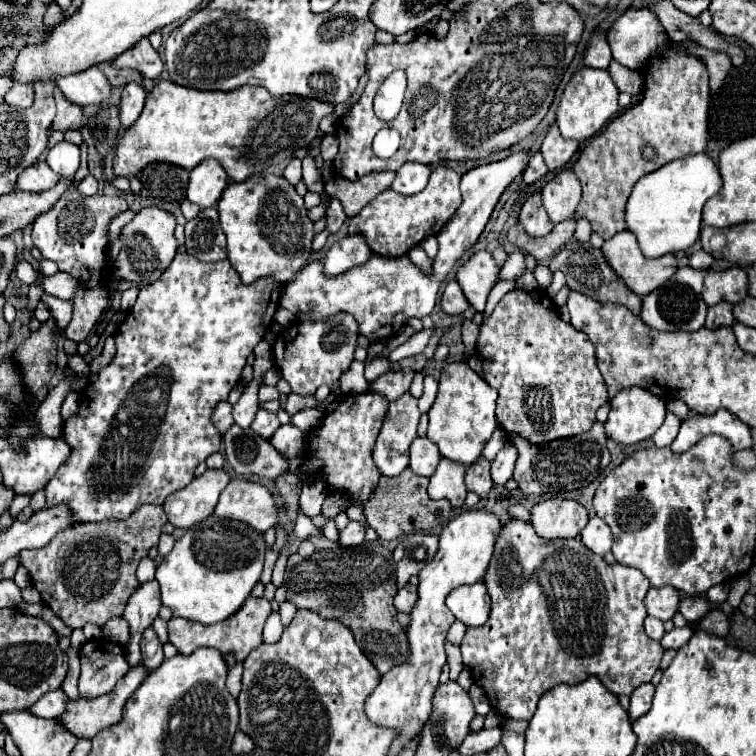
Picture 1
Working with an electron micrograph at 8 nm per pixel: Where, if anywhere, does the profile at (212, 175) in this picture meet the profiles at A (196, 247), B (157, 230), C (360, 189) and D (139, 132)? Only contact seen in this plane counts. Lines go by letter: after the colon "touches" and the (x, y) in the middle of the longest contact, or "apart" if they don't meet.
A: touches (208, 207)
B: apart
C: apart
D: touches (219, 165)

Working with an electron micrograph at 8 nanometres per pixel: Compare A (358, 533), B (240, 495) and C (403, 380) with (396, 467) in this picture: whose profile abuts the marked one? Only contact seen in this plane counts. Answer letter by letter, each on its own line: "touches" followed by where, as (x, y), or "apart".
A: apart
B: apart
C: touches (399, 397)

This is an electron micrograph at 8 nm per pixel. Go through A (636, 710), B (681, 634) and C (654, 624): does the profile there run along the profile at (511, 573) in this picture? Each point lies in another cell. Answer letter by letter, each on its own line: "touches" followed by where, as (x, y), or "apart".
A: touches (639, 685)
B: touches (661, 646)
C: touches (645, 631)

